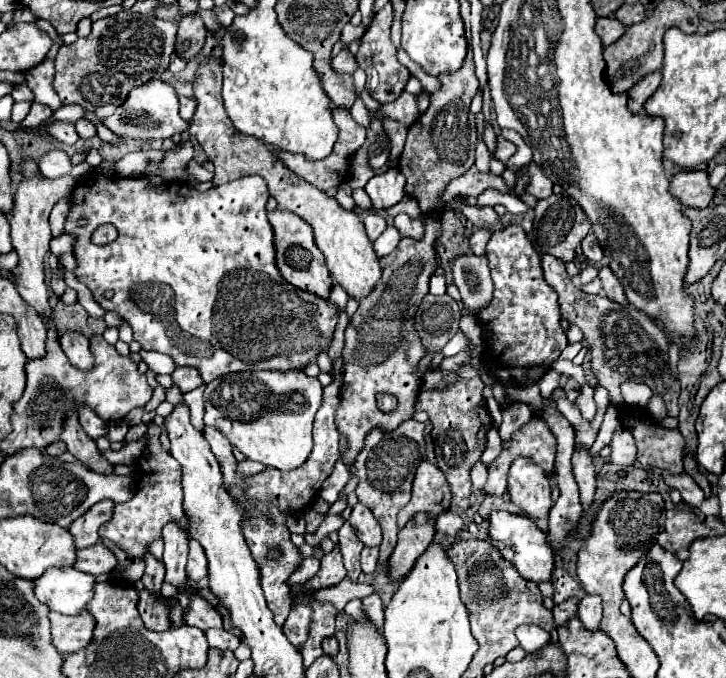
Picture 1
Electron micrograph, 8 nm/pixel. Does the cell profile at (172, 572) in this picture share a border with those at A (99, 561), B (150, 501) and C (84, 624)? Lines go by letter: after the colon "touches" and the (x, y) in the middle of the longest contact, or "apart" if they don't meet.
A: apart
B: touches (177, 524)
C: apart

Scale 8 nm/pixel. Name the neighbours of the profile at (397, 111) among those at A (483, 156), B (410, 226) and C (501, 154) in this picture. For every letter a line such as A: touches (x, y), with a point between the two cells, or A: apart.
A: apart
B: apart
C: apart

